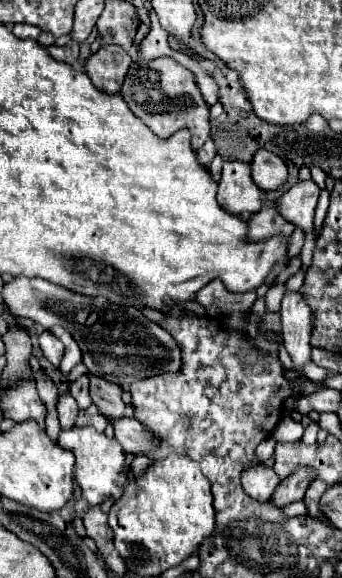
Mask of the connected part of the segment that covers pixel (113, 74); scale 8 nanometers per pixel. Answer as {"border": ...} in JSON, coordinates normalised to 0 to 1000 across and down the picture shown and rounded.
{"border":[[[298,80],[246,107],[246,121],[275,149],[333,163],[351,156],[363,131],[386,111],[380,93],[357,80]]]}

